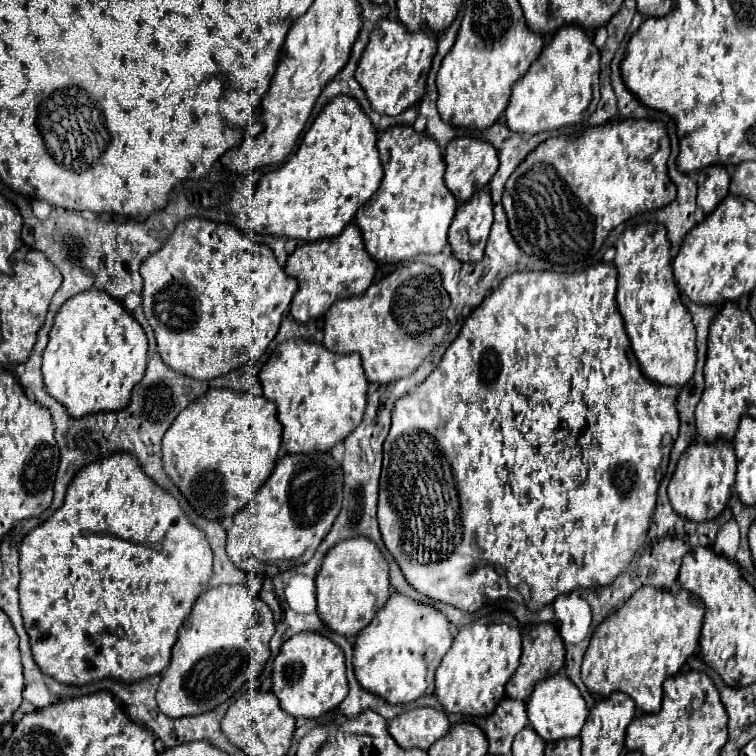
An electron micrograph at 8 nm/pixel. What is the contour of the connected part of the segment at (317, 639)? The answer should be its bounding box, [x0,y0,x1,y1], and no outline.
[272,634,348,718]

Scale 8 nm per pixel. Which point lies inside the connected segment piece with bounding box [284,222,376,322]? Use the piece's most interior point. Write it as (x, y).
(338, 268)

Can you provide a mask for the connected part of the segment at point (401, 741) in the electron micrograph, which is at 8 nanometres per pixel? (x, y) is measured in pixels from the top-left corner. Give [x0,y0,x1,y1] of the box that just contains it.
[388,706,450,750]

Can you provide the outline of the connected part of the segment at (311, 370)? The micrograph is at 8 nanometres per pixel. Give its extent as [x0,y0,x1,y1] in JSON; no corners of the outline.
[260,338,368,454]

